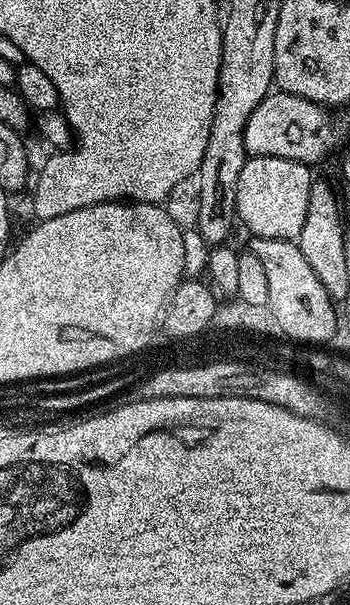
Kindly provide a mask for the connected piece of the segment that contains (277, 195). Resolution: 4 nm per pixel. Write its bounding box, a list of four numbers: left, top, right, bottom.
[235,155,315,240]

